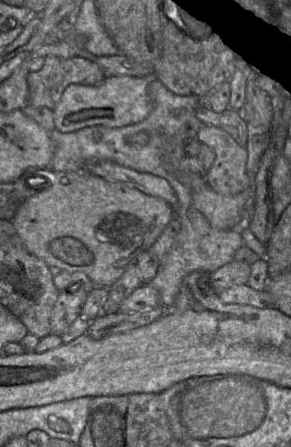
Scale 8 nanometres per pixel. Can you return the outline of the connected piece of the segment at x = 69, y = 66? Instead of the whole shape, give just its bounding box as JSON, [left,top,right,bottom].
[27,55,105,110]

